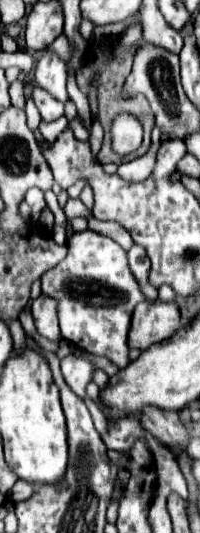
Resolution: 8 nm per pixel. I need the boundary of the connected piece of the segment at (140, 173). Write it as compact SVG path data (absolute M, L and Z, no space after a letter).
M154 127L152 131L152 147L148 149L146 155L134 159L134 161L128 161L128 163L122 163L118 167L118 175L128 179L128 181L142 181L150 175L150 171L154 169L154 161L156 161L156 151L158 151L158 139L160 139L160 129Z

